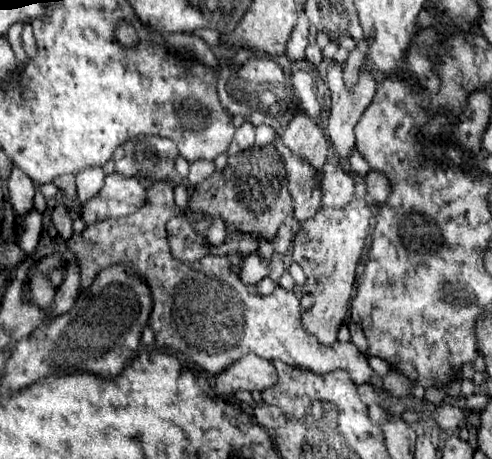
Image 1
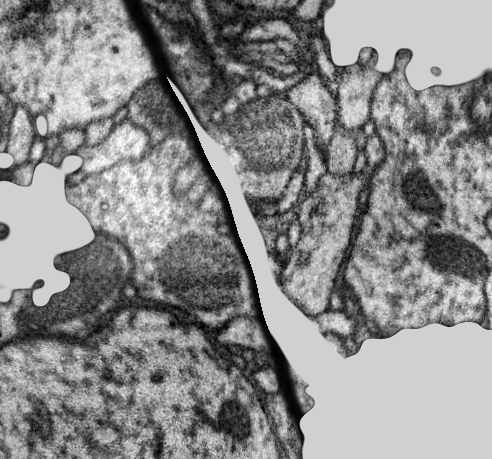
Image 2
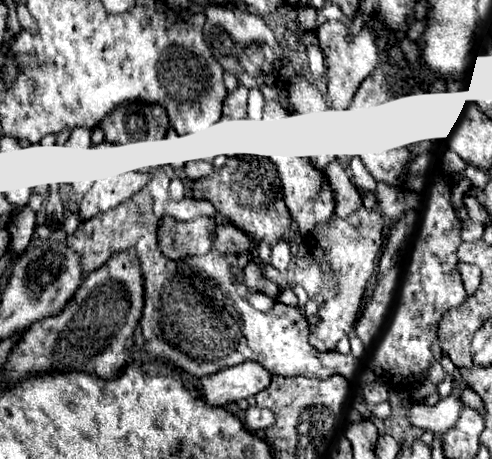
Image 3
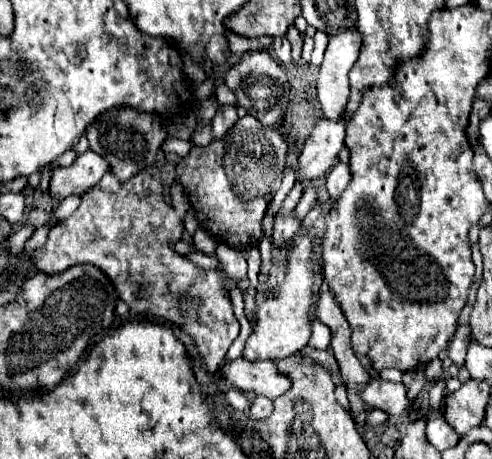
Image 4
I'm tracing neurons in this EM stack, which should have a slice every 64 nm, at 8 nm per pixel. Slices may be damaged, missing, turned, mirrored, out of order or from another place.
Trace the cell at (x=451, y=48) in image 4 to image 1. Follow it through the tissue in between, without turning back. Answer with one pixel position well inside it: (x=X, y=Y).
(x=426, y=281)

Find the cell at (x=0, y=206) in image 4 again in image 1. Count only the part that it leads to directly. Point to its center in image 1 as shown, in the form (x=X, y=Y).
(x=29, y=228)

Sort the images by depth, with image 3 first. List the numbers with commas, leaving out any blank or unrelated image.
3, 1, 2, 4

